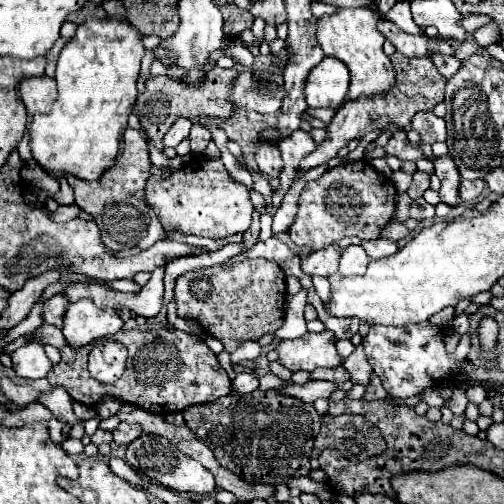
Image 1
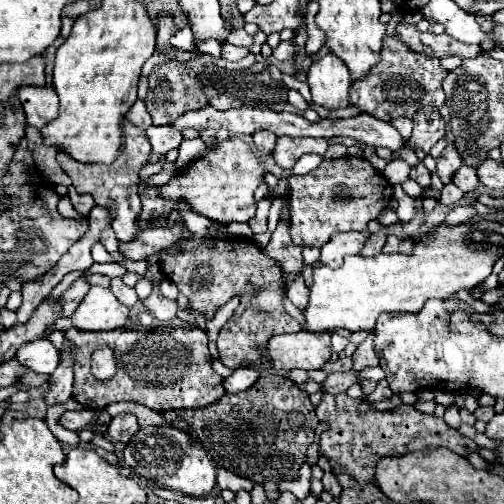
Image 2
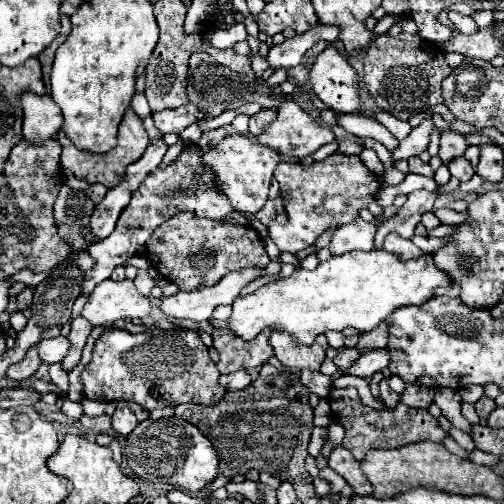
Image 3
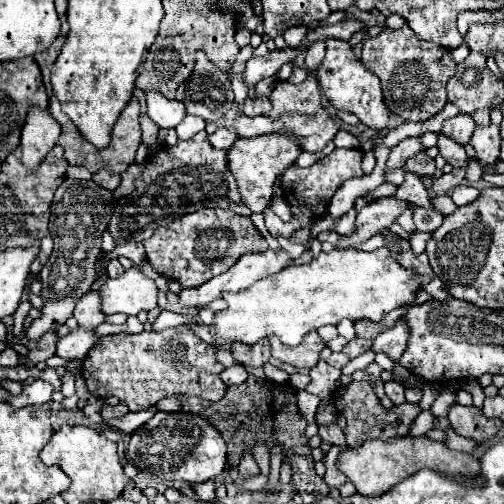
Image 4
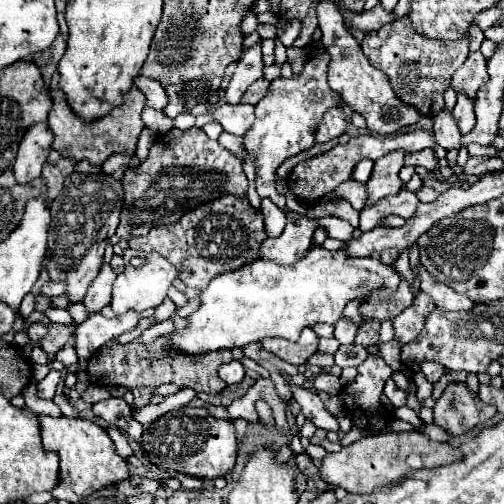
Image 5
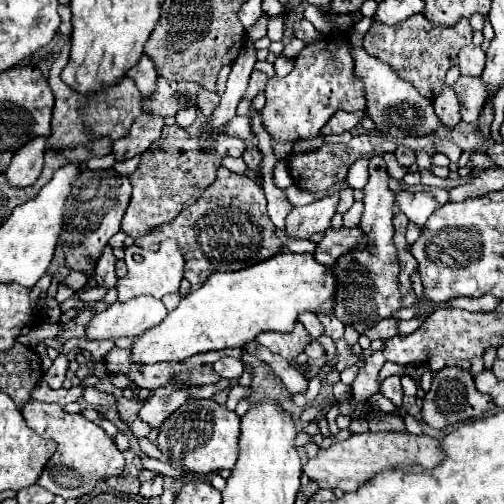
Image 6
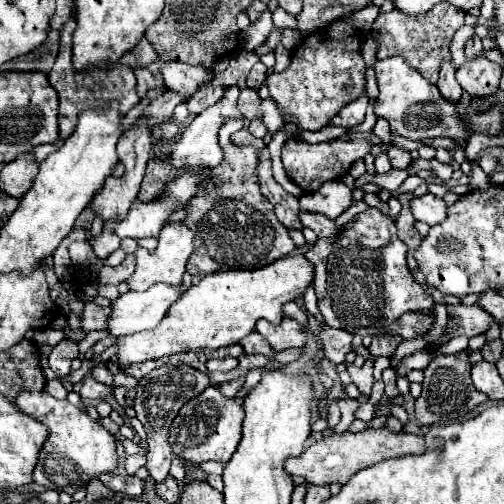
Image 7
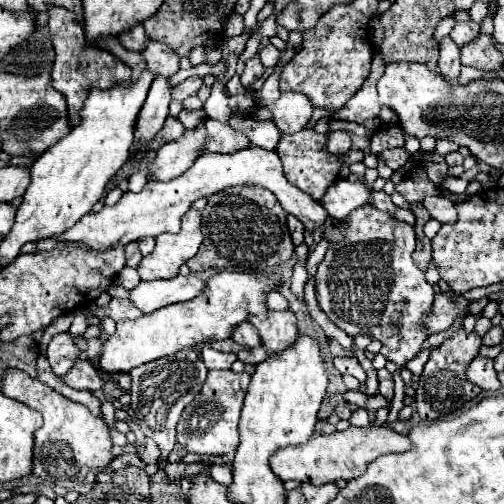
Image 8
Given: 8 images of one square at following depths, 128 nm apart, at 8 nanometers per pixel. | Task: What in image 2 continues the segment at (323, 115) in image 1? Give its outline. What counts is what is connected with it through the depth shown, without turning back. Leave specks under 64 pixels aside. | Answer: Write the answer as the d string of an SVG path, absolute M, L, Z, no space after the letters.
M294 89L288 90L288 99L287 101L294 105L300 112L305 112L310 108L308 102L304 99L304 97Z

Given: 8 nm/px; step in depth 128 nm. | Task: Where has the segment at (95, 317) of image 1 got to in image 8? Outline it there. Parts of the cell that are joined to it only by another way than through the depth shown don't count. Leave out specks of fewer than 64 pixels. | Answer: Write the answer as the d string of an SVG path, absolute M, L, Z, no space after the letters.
M188 210L182 216L182 228L178 234L160 234L156 238L156 248L144 256L138 264L140 280L156 278L176 278L180 266L196 256L202 244L200 230L200 212Z

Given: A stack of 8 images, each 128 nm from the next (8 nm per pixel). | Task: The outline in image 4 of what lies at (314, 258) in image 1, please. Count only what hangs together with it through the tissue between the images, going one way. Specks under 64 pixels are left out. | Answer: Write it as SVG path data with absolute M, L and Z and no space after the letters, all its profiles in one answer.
M394 196L378 198L378 200L370 202L368 206L364 206L358 212L354 230L350 234L340 236L338 248L350 248L350 246L356 246L360 242L366 242L368 238L372 238L380 230L388 228L406 208L408 208L408 202L398 200Z

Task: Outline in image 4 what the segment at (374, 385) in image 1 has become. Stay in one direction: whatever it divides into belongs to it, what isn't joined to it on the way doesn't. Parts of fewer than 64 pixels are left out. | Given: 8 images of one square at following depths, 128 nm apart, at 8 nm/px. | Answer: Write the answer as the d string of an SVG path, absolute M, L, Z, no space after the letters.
M390 380L390 382L384 382L384 390L386 390L386 396L392 400L394 406L400 406L404 402L404 386L396 380Z

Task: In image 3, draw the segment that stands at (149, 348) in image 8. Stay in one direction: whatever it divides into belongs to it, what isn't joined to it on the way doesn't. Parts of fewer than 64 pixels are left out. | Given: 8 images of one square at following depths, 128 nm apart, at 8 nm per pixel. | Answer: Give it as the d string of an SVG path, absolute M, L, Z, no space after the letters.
M370 250L370 252L348 252L340 256L332 256L326 262L320 262L314 270L296 270L290 278L270 282L260 286L254 294L238 296L234 300L234 312L230 316L230 330L240 336L242 340L252 340L268 326L278 326L292 334L300 344L312 344L312 340L328 330L344 330L356 328L360 334L374 330L388 314L392 314L400 306L410 304L424 304L434 296L436 288L454 286L446 272L440 272L434 264L432 254L422 254L414 260L400 260L398 254L386 250Z

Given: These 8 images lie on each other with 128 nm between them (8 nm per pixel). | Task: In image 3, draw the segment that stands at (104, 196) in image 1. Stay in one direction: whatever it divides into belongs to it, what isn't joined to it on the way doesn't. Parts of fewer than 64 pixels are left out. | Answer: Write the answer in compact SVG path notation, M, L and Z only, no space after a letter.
M128 108L126 114L124 114L124 120L122 120L122 124L120 124L120 130L118 130L118 146L116 146L114 150L110 150L108 154L82 152L82 150L78 150L78 148L66 138L64 132L58 132L58 142L60 142L60 146L62 146L60 164L62 164L66 170L70 170L70 172L76 174L78 178L86 180L88 184L100 182L100 184L104 184L106 188L114 188L114 186L120 184L120 180L124 178L126 166L132 164L132 162L136 162L136 160L144 154L144 150L146 150L150 138L148 138L148 134L146 134L146 130L144 130L142 120L138 118L138 114L136 114L132 108Z

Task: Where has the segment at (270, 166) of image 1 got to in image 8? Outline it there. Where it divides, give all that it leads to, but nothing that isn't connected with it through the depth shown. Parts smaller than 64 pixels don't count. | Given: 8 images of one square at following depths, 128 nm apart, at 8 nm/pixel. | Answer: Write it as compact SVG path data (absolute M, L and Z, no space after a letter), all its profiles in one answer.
M252 56L250 60L246 60L246 66L244 66L244 74L242 74L242 86L244 88L250 88L258 78L262 78L262 74L264 74L264 66L262 66L262 62L260 62L260 58L258 56Z

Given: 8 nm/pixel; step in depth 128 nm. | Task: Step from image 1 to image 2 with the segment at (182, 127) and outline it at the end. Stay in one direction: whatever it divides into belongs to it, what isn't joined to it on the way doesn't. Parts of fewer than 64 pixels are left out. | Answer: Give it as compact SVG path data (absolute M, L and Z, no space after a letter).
M152 126L146 130L146 136L152 144L150 162L158 162L158 158L162 154L166 154L172 148L178 148L182 142L182 132L178 132L176 128L170 128L170 126Z

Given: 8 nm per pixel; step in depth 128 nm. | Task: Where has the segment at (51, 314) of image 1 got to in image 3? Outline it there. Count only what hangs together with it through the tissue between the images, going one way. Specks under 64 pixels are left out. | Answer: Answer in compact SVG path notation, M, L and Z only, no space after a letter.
M190 148L190 152L180 154L166 170L156 168L156 172L150 172L146 176L146 180L140 184L140 188L132 194L128 208L122 210L114 232L108 238L104 238L102 242L94 242L92 248L88 248L90 256L96 260L96 264L88 272L84 272L82 294L90 294L94 290L94 286L100 284L102 280L106 280L116 266L122 266L130 256L134 256L136 250L148 242L152 232L162 222L166 222L170 216L174 216L182 210L192 212L196 216L210 218L210 220L224 220L224 216L228 212L232 212L230 202L224 200L224 196L218 192L216 180L212 178L210 170L204 168L202 156L194 148Z

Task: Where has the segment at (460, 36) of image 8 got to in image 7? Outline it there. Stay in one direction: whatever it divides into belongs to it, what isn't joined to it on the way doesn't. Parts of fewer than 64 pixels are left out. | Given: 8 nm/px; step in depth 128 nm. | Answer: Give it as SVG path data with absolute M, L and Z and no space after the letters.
M472 36L472 38L466 42L464 52L466 52L466 60L474 60L476 56L482 56L482 52L484 52L482 40L480 40L478 36Z

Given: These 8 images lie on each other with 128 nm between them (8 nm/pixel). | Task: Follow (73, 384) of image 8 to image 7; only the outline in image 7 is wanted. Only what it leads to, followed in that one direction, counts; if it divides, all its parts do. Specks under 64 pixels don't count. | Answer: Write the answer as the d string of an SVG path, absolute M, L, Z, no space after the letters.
M88 378L82 384L82 390L80 390L80 396L82 398L88 398L88 400L100 400L100 398L106 398L108 394L112 394L112 388L106 386L106 384L96 382L94 378Z

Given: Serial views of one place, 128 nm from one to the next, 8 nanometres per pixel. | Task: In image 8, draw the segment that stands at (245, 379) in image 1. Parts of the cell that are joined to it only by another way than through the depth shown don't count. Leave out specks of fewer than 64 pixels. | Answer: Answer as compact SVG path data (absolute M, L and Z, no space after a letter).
M206 346L202 350L202 360L206 364L208 370L224 370L230 368L232 362L236 360L236 354L224 354L224 352L216 352L210 346Z

